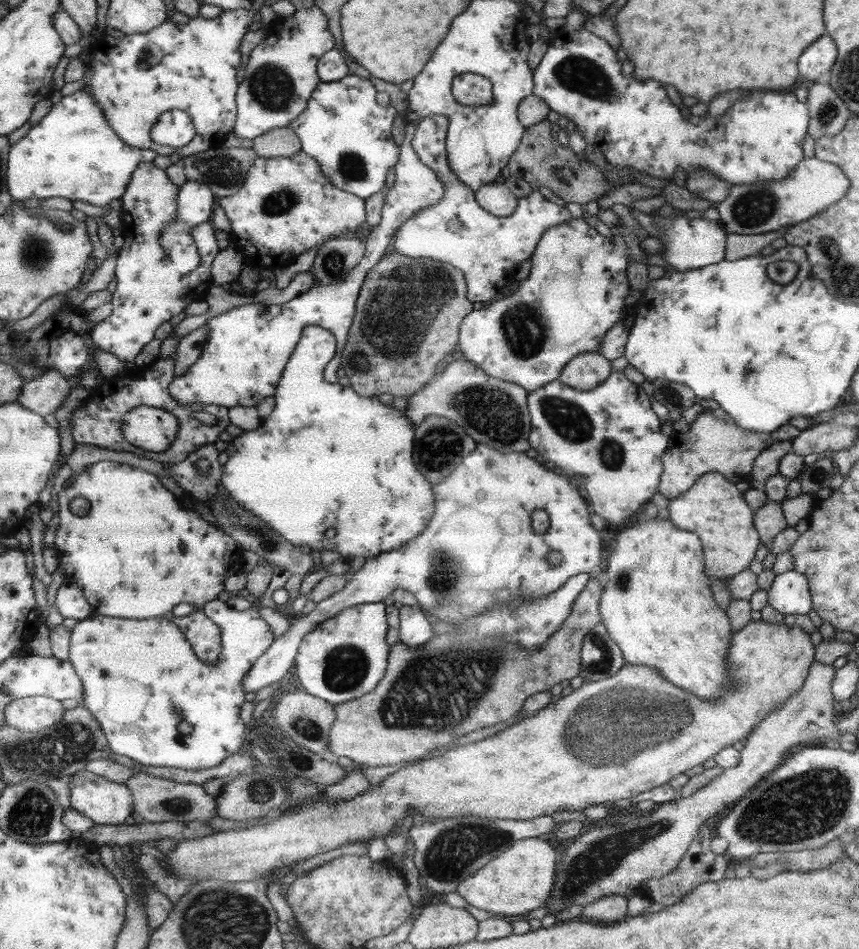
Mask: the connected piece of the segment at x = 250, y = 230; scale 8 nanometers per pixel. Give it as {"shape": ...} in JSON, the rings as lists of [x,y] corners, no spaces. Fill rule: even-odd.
{"shape":[[[297,152],[292,156],[276,158],[256,157],[242,189],[236,194],[217,198],[231,222],[231,238],[236,250],[248,265],[276,268],[290,265],[300,254],[336,238],[351,238],[356,228],[365,221],[365,199],[336,189],[321,171],[319,164],[309,154]]]}

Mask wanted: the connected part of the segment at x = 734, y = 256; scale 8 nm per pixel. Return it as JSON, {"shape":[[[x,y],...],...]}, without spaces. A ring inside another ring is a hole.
{"shape":[[[785,228],[755,235],[729,233],[725,248],[724,260],[738,260],[753,255],[759,255],[761,250],[770,246],[774,240],[783,238]]]}

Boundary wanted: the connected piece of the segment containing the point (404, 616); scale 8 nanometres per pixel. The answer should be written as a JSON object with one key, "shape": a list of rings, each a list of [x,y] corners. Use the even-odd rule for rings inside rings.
{"shape":[[[420,607],[399,608],[399,639],[409,647],[426,644],[434,636],[432,620]]]}

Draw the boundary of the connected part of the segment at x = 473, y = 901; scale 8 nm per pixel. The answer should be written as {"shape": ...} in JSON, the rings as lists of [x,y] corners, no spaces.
{"shape":[[[546,837],[525,838],[514,842],[506,852],[492,858],[474,875],[463,879],[456,892],[468,904],[495,916],[524,915],[544,906],[554,886],[557,861],[556,851]]]}

